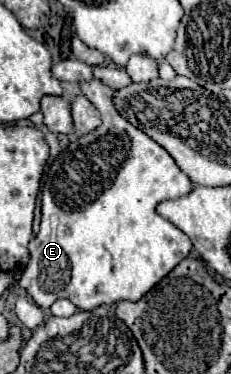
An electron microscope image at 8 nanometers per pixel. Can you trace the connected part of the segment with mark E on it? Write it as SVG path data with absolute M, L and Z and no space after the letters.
M90 80L82 84L82 92L102 112L102 124L76 142L70 142L52 162L42 188L40 230L30 242L30 262L20 278L24 292L44 310L58 298L70 300L78 310L92 310L100 304L122 300L136 302L192 250L188 236L154 210L160 200L174 200L188 194L192 182L176 168L160 144L138 128L132 128L116 112L112 88L100 84L100 80Z

